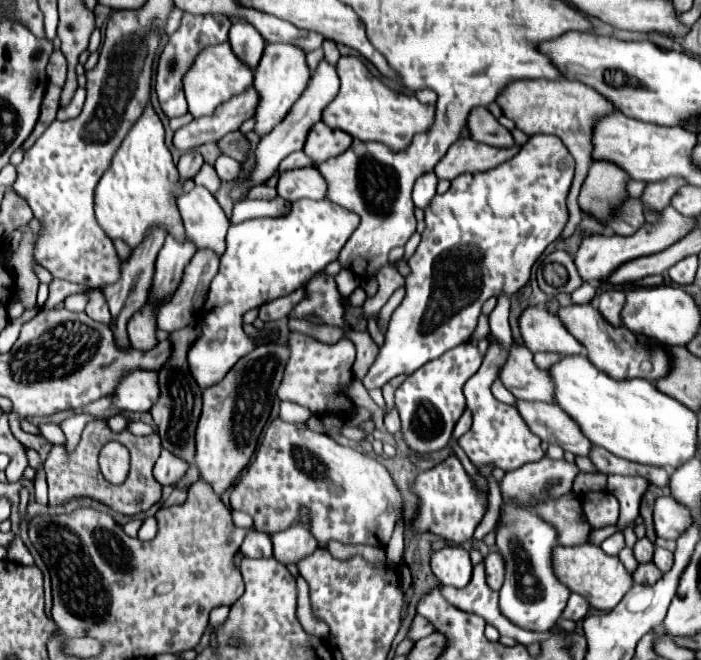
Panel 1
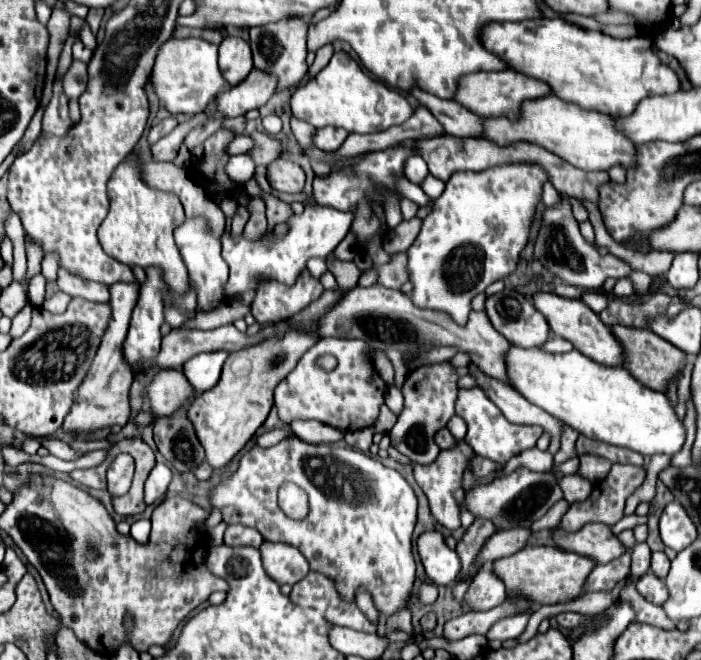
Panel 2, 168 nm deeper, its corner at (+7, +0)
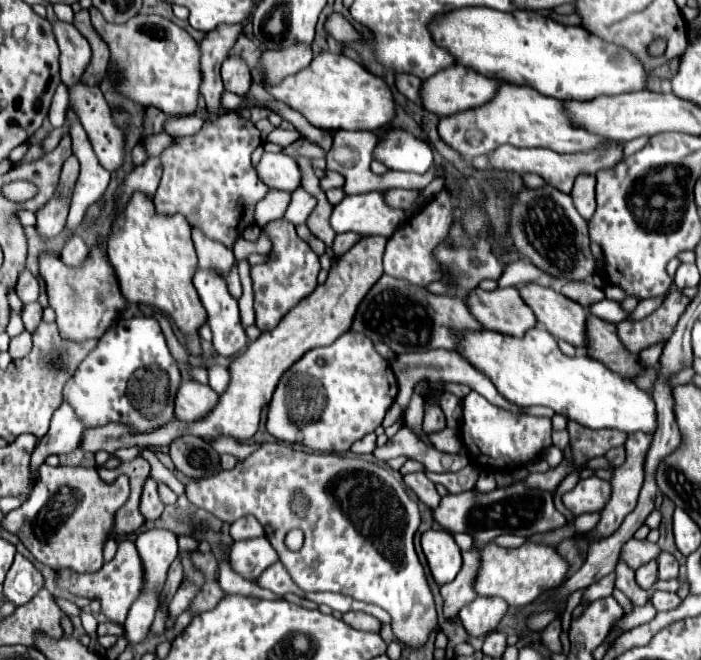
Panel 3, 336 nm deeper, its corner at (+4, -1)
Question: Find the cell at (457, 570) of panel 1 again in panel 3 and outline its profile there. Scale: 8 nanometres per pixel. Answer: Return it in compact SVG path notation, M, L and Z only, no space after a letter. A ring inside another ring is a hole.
M443 529L425 531L421 535L421 547L437 585L445 585L457 577L463 559L461 559L461 549L457 547L449 531Z

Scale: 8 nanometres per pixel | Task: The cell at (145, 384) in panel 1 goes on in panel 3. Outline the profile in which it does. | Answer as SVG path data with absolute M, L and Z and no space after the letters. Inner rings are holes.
M183 381L175 399L175 417L187 423L199 421L209 413L219 401L219 395L209 387L197 381Z

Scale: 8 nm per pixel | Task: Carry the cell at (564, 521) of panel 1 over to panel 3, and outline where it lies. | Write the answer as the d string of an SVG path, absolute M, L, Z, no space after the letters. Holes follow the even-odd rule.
M629 539L623 549L621 549L621 559L627 561L627 565L631 565L631 569L639 569L641 565L657 559L661 555L661 549L657 543L649 543L639 541L639 539Z

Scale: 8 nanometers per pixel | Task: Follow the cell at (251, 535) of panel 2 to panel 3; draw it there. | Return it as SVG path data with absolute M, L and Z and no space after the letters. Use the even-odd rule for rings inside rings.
M245 515L245 517L237 519L231 525L231 537L233 537L233 541L253 539L253 537L261 537L261 535L263 535L263 527L261 527L261 523L253 515Z

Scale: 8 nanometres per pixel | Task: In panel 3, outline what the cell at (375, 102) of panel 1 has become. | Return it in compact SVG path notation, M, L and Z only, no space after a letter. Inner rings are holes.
M319 53L305 69L285 77L277 85L265 85L265 91L275 101L299 111L319 129L377 131L395 117L393 95L385 81L341 53Z

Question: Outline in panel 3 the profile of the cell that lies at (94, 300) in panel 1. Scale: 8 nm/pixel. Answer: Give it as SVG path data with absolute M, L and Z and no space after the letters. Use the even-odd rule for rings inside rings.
M77 233L71 235L71 237L67 239L63 251L61 251L63 263L67 263L67 265L71 265L71 267L77 267L77 265L83 263L85 257L87 257L87 245L85 245L83 237L77 235Z

